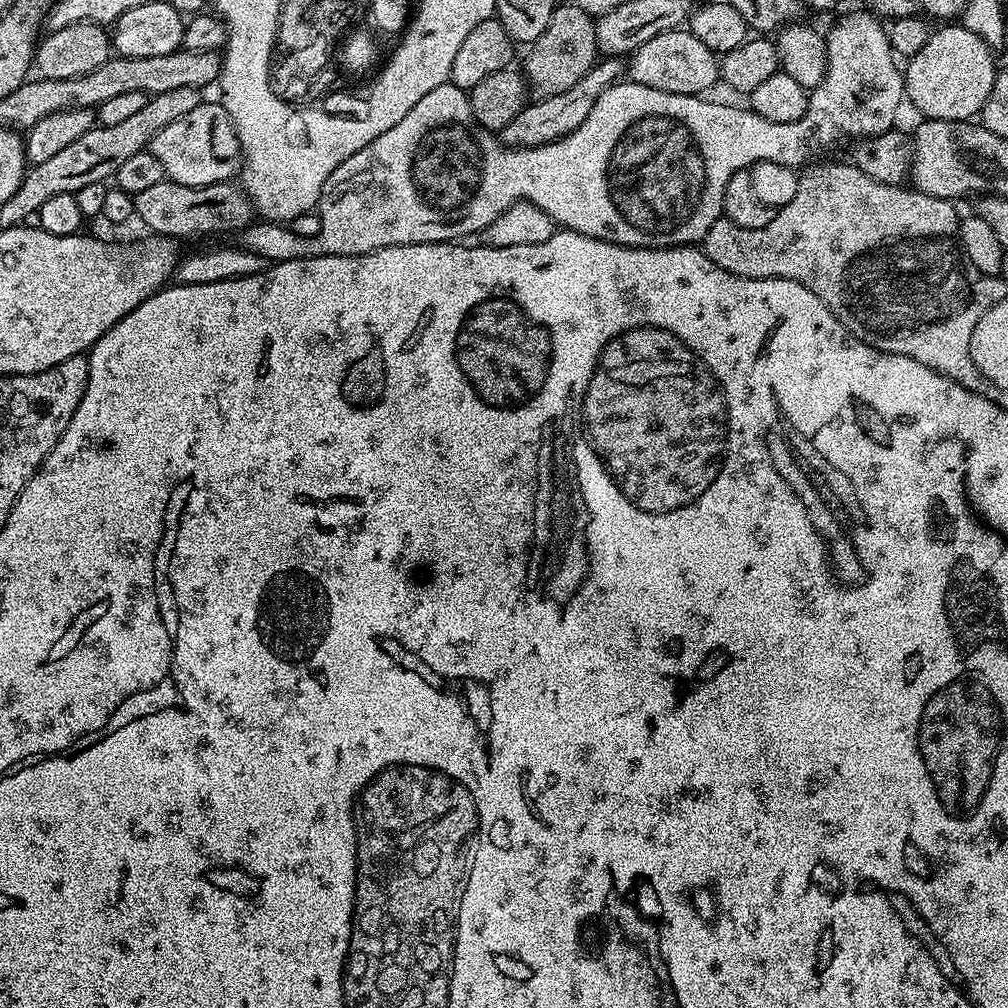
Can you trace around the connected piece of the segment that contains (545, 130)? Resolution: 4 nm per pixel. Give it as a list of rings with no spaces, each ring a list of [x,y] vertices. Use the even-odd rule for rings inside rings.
[[[600,58],[596,65],[590,69],[585,76],[578,78],[570,90],[562,90],[562,94],[545,96],[533,99],[524,105],[524,109],[513,118],[511,122],[506,122],[506,126],[498,133],[500,143],[508,148],[537,148],[546,146],[550,142],[569,136],[571,132],[579,132],[582,122],[594,110],[594,106],[600,102],[602,94],[607,88],[613,87],[616,80],[626,72],[626,64],[620,58]]]

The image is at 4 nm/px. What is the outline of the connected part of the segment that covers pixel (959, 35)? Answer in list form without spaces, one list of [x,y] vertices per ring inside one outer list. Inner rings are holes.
[[[948,22],[929,35],[926,46],[907,61],[903,69],[907,103],[913,104],[921,117],[930,120],[972,120],[979,117],[994,80],[998,65],[993,49],[978,34],[970,34],[963,23]]]

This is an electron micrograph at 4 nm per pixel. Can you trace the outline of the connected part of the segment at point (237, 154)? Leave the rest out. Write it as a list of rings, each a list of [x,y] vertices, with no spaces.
[[[202,102],[194,106],[190,114],[182,114],[182,118],[177,118],[175,122],[170,122],[170,126],[154,134],[147,151],[152,152],[158,162],[162,162],[162,170],[167,179],[182,186],[201,188],[231,181],[239,173],[242,153],[232,119],[223,103],[215,103]]]

